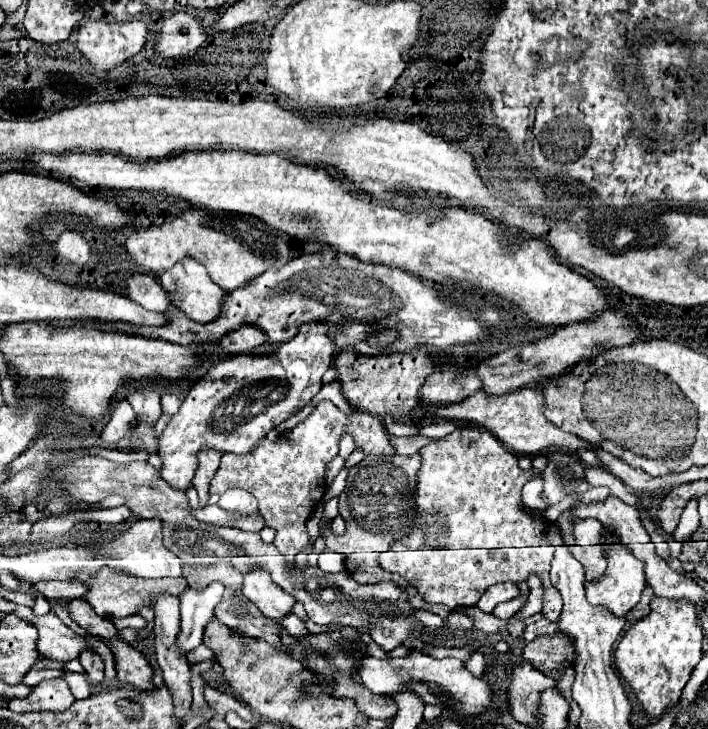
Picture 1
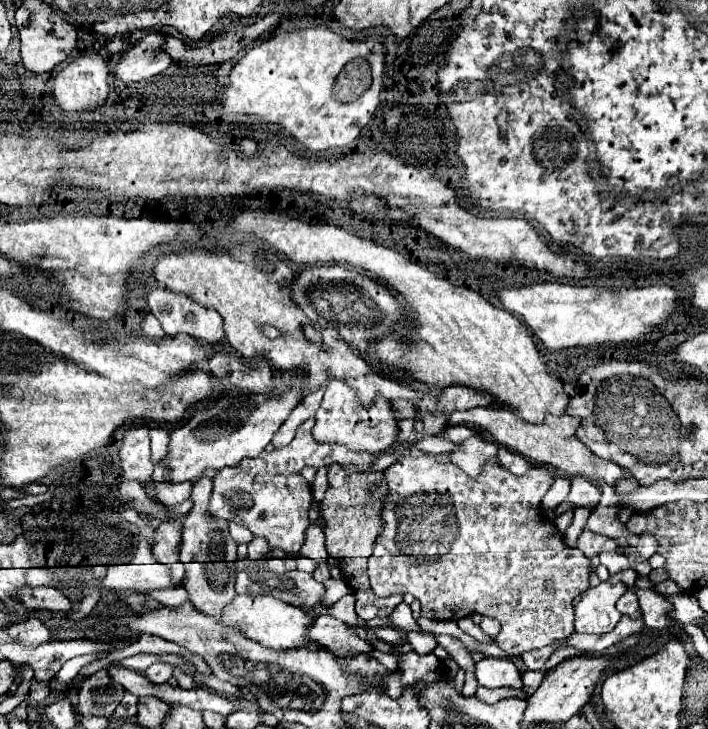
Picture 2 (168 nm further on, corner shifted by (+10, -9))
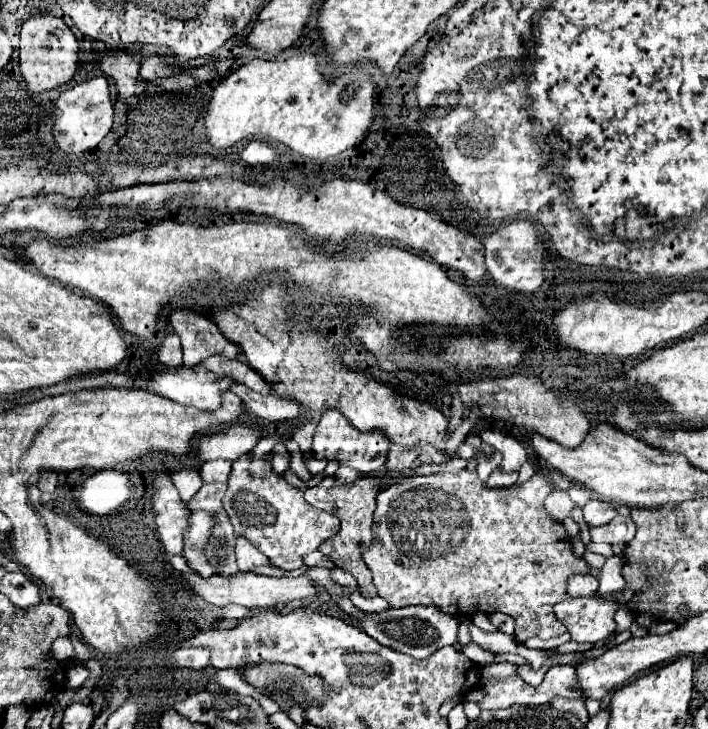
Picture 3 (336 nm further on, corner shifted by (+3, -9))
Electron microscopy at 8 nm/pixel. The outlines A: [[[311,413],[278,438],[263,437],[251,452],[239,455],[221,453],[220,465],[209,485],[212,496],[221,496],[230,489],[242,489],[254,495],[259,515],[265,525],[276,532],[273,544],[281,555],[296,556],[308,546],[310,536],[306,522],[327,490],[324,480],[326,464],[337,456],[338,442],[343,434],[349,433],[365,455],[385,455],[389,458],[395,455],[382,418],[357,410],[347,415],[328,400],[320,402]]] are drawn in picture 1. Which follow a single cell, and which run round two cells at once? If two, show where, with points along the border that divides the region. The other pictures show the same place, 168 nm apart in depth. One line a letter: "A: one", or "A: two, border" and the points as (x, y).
A: one

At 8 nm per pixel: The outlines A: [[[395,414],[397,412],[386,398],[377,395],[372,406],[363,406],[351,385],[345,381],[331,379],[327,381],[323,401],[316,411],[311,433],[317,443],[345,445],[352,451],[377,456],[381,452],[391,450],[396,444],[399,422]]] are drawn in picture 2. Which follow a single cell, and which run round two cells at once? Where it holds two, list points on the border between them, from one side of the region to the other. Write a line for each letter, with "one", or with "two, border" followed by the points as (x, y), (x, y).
A: one

